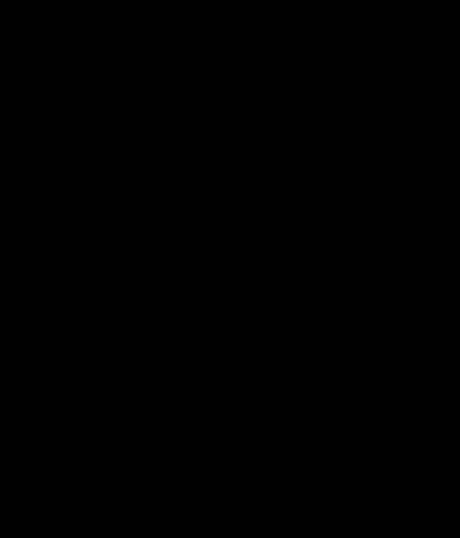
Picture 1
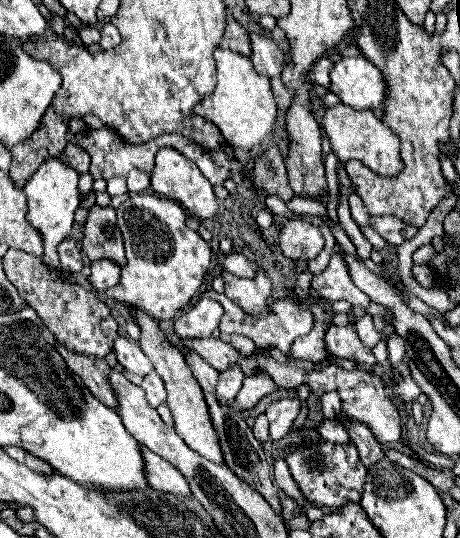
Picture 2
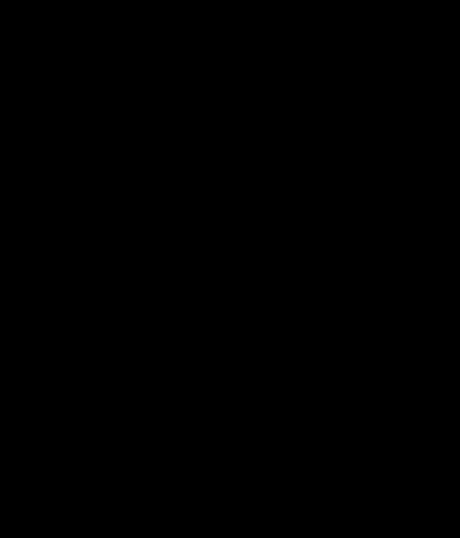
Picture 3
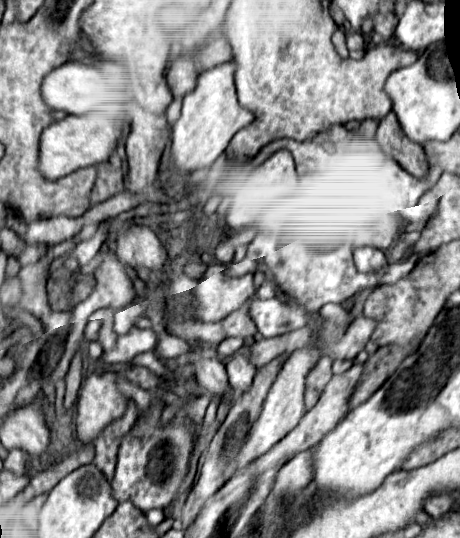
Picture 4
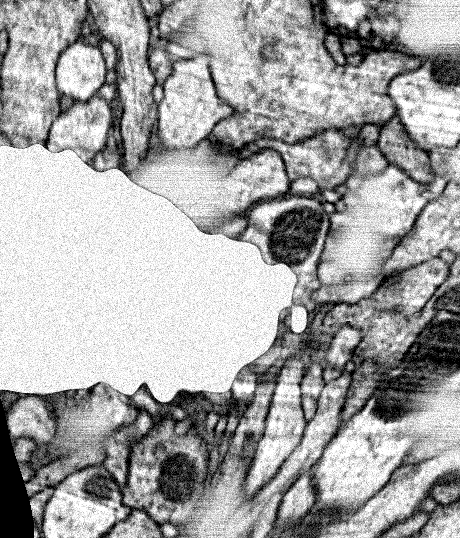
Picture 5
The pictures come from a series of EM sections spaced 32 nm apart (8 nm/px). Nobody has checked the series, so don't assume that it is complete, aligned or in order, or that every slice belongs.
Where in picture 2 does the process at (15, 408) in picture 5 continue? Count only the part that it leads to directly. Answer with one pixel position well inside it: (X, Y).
(449, 436)

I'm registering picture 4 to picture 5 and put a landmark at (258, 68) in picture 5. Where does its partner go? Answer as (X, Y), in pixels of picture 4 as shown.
(275, 68)

